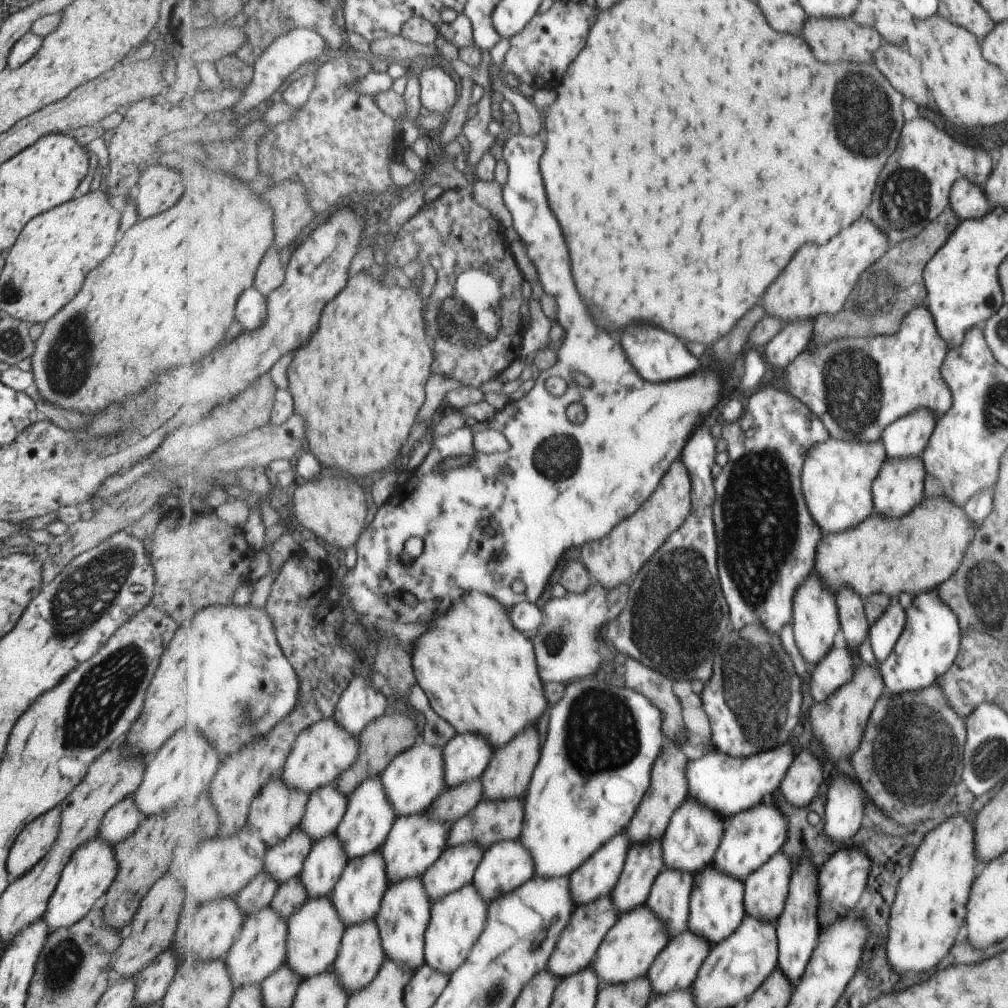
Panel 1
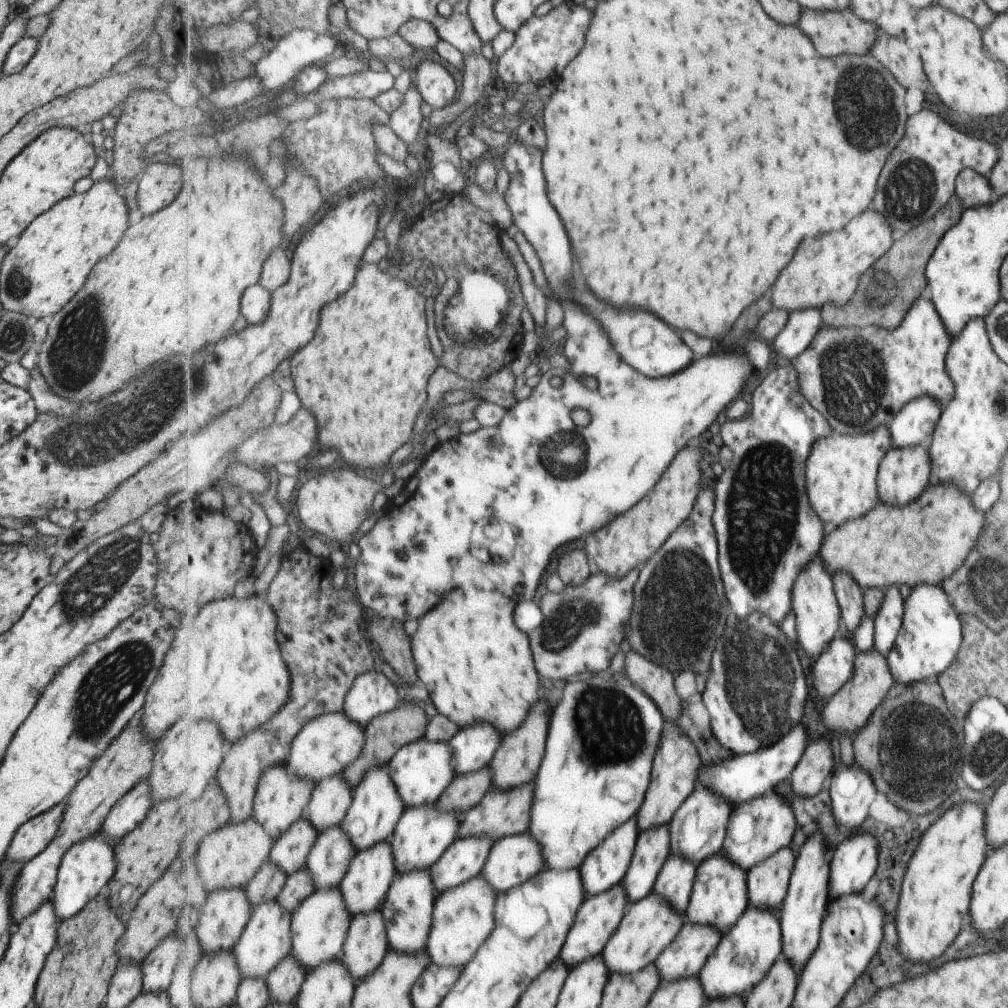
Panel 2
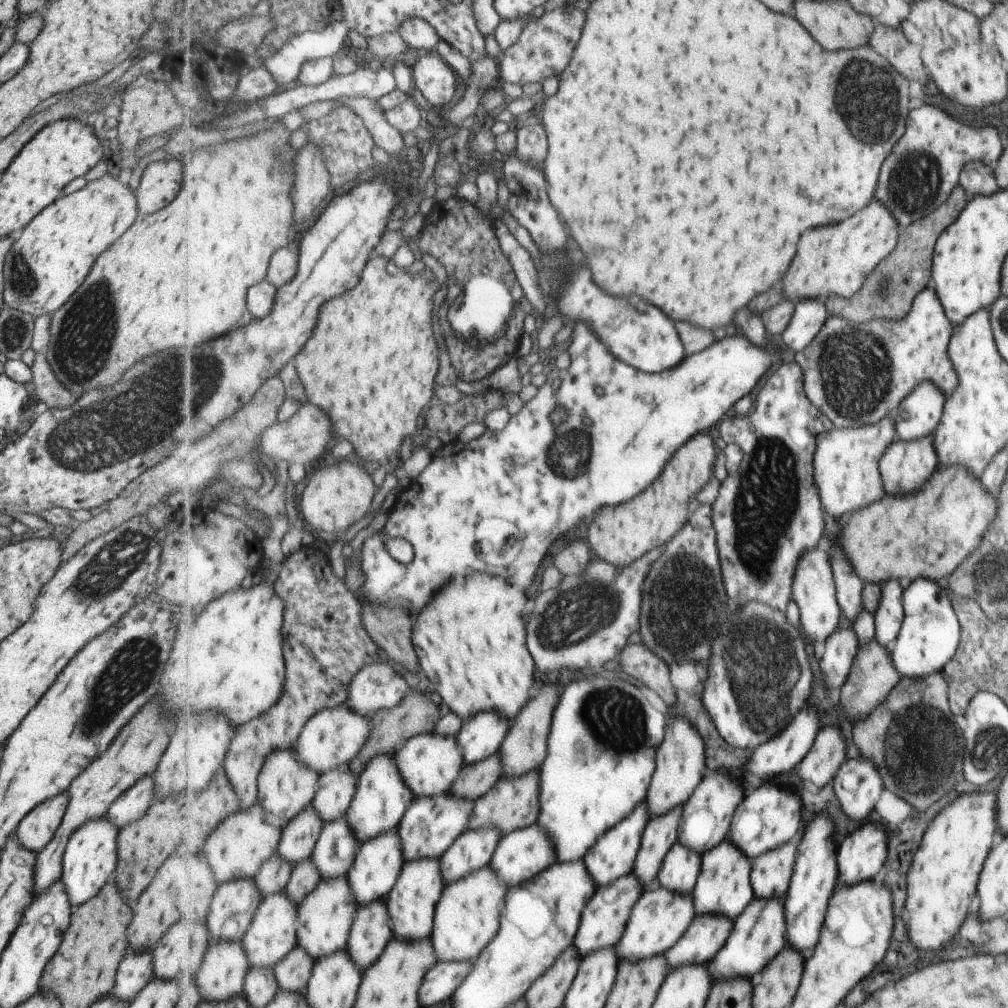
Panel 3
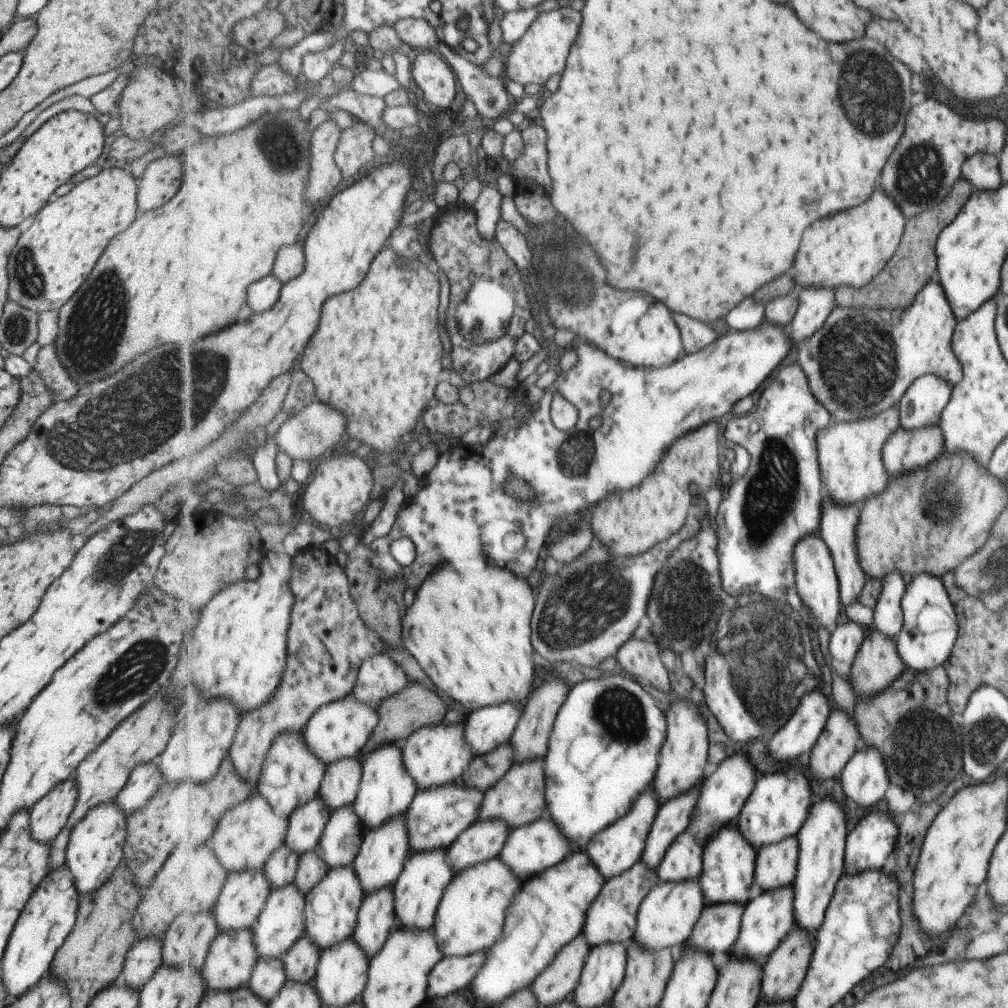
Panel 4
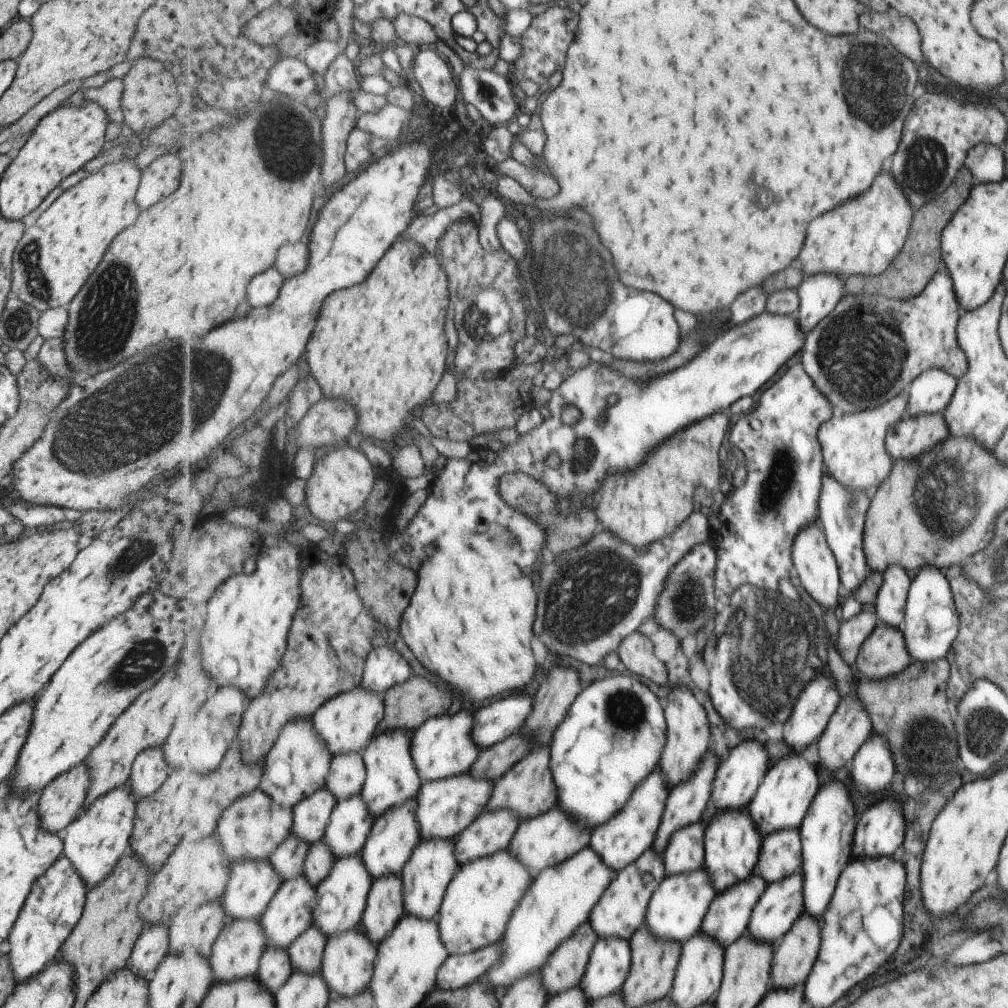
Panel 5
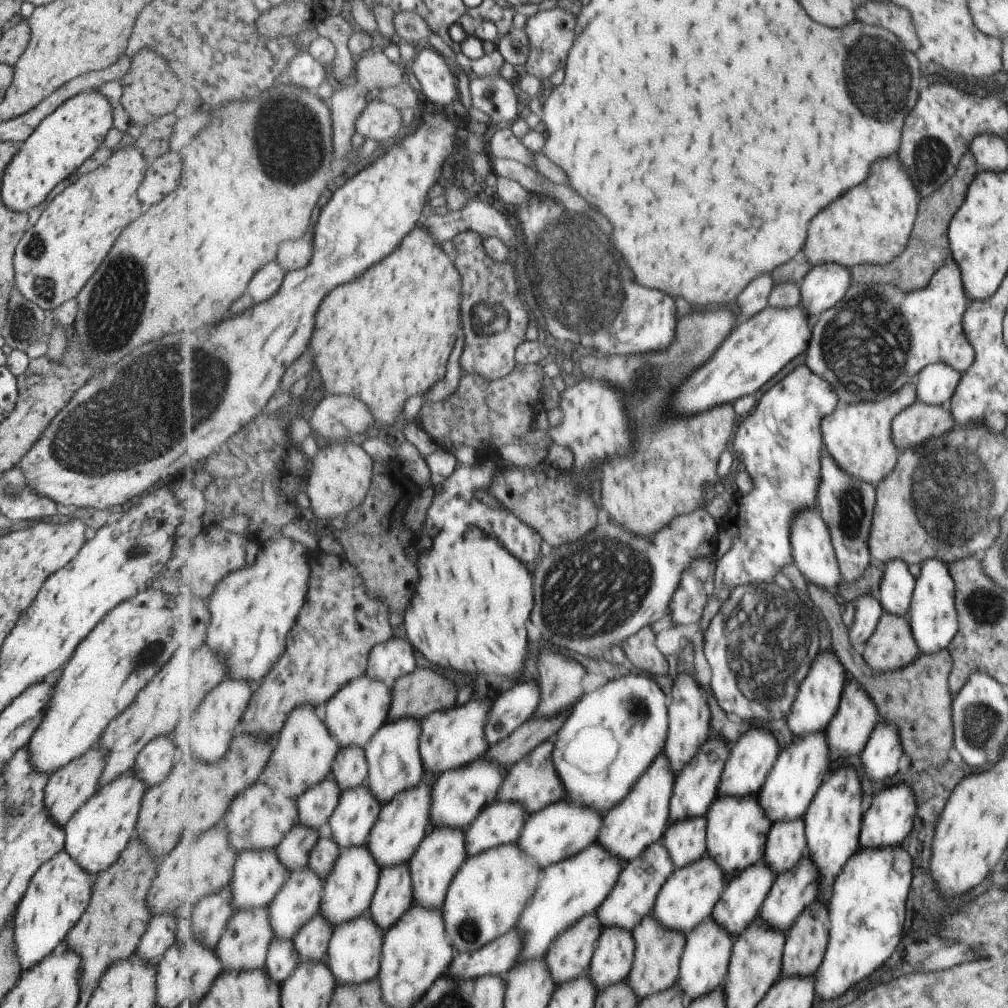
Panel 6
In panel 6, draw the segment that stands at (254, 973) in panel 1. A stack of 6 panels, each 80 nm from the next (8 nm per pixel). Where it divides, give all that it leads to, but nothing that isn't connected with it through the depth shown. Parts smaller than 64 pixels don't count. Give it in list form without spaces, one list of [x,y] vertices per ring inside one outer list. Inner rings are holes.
[[[309,864],[306,867],[291,871],[288,881],[283,885],[282,891],[269,905],[271,913],[271,924],[276,932],[276,938],[294,939],[295,935],[310,922],[322,908],[322,896],[326,881],[318,875]]]

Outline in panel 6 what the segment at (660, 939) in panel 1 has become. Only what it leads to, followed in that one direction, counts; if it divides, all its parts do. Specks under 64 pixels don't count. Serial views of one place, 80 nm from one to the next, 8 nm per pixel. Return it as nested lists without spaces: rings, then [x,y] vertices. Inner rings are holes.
[[[709,854],[695,863],[677,868],[667,880],[653,910],[653,916],[659,919],[671,931],[681,931],[687,936],[705,920],[711,918],[714,908],[723,896],[729,884],[724,868]]]

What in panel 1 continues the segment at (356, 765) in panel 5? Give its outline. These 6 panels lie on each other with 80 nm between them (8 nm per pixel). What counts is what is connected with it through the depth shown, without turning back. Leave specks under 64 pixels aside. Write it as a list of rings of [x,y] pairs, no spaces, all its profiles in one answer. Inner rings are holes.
[[[336,783],[322,786],[310,794],[301,828],[314,840],[336,833],[348,809],[349,799]]]

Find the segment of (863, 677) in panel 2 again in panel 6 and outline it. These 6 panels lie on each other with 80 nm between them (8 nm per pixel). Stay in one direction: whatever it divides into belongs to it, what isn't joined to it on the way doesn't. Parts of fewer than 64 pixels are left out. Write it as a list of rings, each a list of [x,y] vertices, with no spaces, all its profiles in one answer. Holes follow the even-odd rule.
[[[883,612],[872,635],[864,642],[863,660],[876,671],[897,671],[919,654],[905,616]]]

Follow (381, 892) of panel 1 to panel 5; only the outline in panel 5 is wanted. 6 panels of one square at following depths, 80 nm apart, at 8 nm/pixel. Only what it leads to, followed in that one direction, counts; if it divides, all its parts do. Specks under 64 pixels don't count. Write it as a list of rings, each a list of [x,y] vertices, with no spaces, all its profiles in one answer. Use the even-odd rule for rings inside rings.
[[[413,797],[376,818],[372,834],[361,852],[374,880],[401,873],[414,854],[415,847],[423,840],[418,821],[418,806],[418,798]]]

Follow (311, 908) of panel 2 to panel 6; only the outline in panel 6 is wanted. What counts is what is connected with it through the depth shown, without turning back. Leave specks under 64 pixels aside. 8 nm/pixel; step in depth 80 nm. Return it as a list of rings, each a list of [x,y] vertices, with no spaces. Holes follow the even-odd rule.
[[[368,844],[342,850],[335,863],[335,868],[325,879],[326,887],[322,896],[321,914],[334,928],[369,912],[381,879],[381,870],[382,868],[375,856],[371,854]]]

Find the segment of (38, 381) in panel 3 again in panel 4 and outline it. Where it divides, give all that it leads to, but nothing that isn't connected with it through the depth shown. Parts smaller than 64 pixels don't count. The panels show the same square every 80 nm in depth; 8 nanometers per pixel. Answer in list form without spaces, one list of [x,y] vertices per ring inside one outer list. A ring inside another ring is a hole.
[[[53,343],[39,349],[32,369],[39,374],[47,394],[51,394],[52,403],[65,402],[75,396],[77,384],[71,382],[69,380],[71,376],[63,372],[63,366],[57,360],[57,352],[53,348]]]

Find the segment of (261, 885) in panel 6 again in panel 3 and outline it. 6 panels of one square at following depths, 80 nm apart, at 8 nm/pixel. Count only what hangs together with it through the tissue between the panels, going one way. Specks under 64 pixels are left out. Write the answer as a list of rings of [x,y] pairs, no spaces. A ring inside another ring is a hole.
[[[235,879],[221,884],[206,918],[212,940],[242,940],[263,902],[255,879]]]

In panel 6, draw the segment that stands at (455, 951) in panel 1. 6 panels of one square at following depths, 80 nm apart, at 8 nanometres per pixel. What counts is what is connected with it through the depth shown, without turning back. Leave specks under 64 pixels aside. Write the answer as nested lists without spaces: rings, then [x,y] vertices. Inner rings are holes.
[[[517,843],[502,844],[469,856],[462,864],[446,896],[443,912],[446,931],[457,953],[472,953],[506,935],[518,926],[527,905],[532,902],[543,868]]]

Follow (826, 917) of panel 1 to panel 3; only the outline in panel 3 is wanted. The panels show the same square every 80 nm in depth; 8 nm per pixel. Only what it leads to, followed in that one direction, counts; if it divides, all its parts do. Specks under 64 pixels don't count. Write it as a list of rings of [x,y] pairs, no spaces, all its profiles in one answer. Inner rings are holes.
[[[863,822],[841,842],[838,852],[839,884],[854,885],[871,880],[886,861],[887,826]]]

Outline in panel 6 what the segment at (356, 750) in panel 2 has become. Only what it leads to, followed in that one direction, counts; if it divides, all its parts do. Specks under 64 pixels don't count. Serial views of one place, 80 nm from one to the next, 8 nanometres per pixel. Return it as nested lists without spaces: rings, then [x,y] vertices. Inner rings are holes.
[[[365,674],[351,681],[322,707],[329,730],[338,738],[341,751],[347,747],[365,747],[388,722],[392,707],[393,687]]]

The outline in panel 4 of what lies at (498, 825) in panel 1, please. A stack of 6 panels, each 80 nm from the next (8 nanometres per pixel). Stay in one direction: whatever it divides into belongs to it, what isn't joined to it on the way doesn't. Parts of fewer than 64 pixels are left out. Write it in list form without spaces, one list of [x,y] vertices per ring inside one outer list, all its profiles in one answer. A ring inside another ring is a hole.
[[[545,758],[514,765],[496,786],[485,792],[485,800],[483,800],[482,808],[479,810],[478,821],[505,820],[509,824],[510,831],[533,824],[546,814],[546,791]]]

